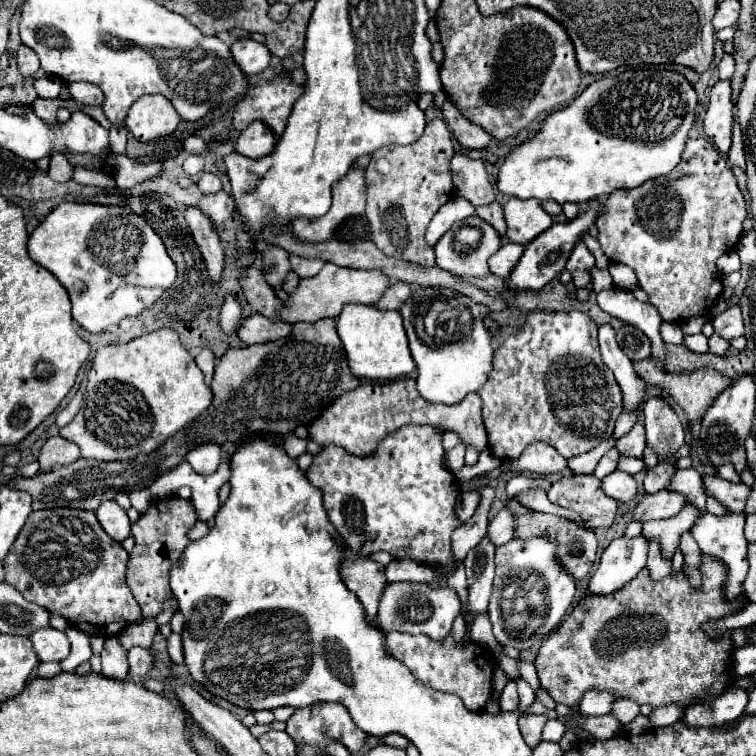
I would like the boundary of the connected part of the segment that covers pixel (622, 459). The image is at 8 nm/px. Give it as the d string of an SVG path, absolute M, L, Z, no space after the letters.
M619 456L619 470L627 472L627 474L637 474L645 468L643 460L641 458L631 458L631 456Z

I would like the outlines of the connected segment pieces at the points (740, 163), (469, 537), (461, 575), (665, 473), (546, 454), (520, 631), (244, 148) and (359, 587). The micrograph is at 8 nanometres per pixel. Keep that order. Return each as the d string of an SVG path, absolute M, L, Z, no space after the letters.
M735 120L735 134L733 134L733 146L731 146L731 152L727 154L729 158L729 164L731 166L737 166L741 170L745 170L745 154L743 154L743 138L741 138L741 128Z
M490 486L483 487L480 491L480 501L474 515L467 522L455 530L453 536L453 548L455 548L455 558L457 564L467 556L469 550L473 550L483 536L487 534L487 526L489 523L488 513L492 505L492 498L495 492Z
M463 562L457 566L457 570L447 578L447 584L451 588L455 588L455 592L461 596L461 602L463 602L463 596L467 596L467 580L465 580L465 566Z
M657 464L649 470L644 479L645 492L655 493L664 489L674 475L676 466L670 464Z
M533 442L529 444L523 454L515 460L501 462L501 470L513 470L513 472L531 472L531 474L551 474L561 472L567 468L567 460L549 444Z
M543 538L535 540L509 540L499 546L495 552L495 580L493 580L493 596L489 604L489 618L493 624L493 634L501 646L513 646L517 650L527 650L535 646L535 642L543 642L547 634L553 632L555 626L563 620L571 600L575 596L575 580L559 568L555 562L555 544Z
M255 120L237 138L235 152L249 156L249 158L259 158L259 156L265 156L267 152L271 152L273 146L275 146L275 134L271 132L271 128L265 126L263 122Z
M347 554L347 562L343 564L341 578L343 578L345 586L353 594L357 594L367 616L375 618L383 590L387 586L383 566L377 562L371 562L369 556Z

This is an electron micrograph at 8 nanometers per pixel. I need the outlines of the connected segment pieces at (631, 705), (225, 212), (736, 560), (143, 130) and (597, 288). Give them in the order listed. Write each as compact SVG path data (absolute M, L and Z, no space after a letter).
M615 700L611 706L611 714L621 724L629 724L639 714L639 704L635 704L633 700Z
M219 190L219 192L215 192L215 194L205 194L205 196L197 202L197 206L199 206L215 224L227 220L227 218L233 214L233 210L235 210L233 198L231 198L225 190Z
M725 512L723 516L715 516L715 514L705 514L705 516L699 516L697 522L691 526L691 536L695 538L695 542L699 544L699 548L725 562L727 568L729 568L729 578L727 578L727 588L725 588L725 594L727 598L735 598L737 594L743 592L743 580L747 576L747 546L749 542L745 540L743 536L743 524L745 524L745 514L735 514L735 512Z
M163 94L141 96L133 102L127 114L127 128L139 142L149 142L175 132L181 118L173 104Z
M593 270L593 292L601 292L605 288L611 288L613 286L613 280L611 280L611 274L607 270Z

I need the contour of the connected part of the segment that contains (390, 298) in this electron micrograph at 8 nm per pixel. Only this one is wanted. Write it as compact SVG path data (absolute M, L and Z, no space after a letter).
M395 282L393 286L387 288L387 292L381 296L381 300L375 306L379 306L381 310L401 310L411 296L413 296L411 284Z

